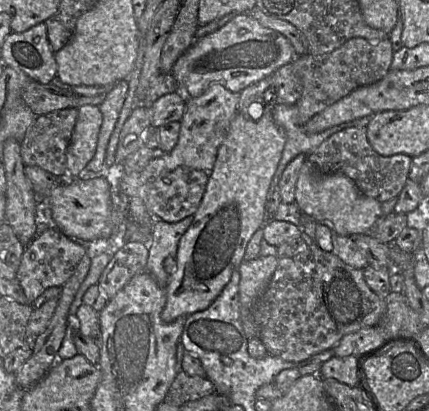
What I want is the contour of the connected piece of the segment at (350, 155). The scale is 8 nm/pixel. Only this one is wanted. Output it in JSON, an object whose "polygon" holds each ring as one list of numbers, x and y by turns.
{"polygon":[[348,127,334,133,308,154,308,160,321,173,346,175,365,196,381,203,398,197,408,180,412,163,412,157,406,154,392,156,378,154,368,141,366,127]]}

